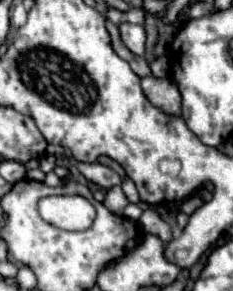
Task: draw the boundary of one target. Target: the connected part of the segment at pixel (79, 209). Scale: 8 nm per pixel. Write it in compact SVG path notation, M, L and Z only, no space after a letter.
M78 195L42 197L38 201L38 211L42 219L54 227L82 227L82 229L90 227L96 215L94 207L84 197Z

